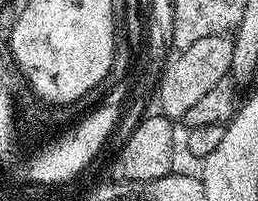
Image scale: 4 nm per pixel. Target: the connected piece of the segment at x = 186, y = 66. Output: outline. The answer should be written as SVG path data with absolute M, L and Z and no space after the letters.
M225 34L204 37L203 40L196 41L196 45L181 48L177 52L178 56L174 55L165 64L162 79L156 83L157 110L171 121L185 120L188 109L192 109L192 105L196 105L216 84L223 82L230 75L233 44L233 38L229 34Z

